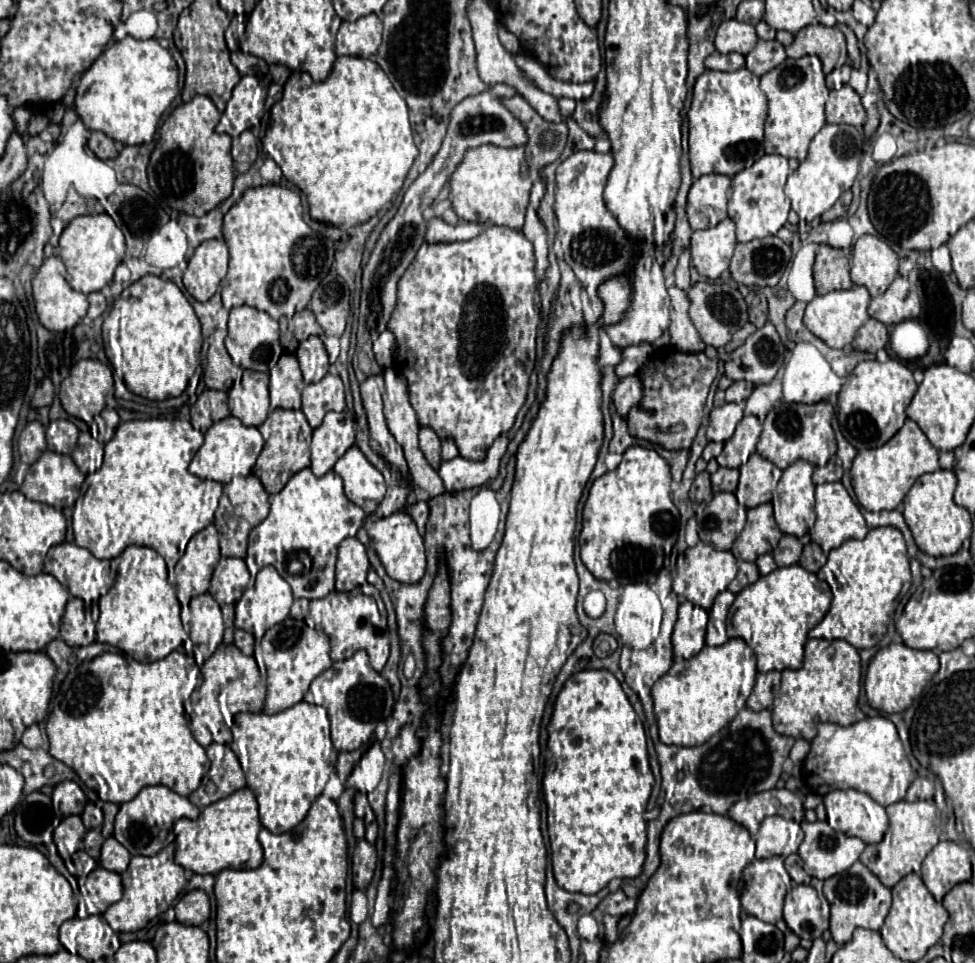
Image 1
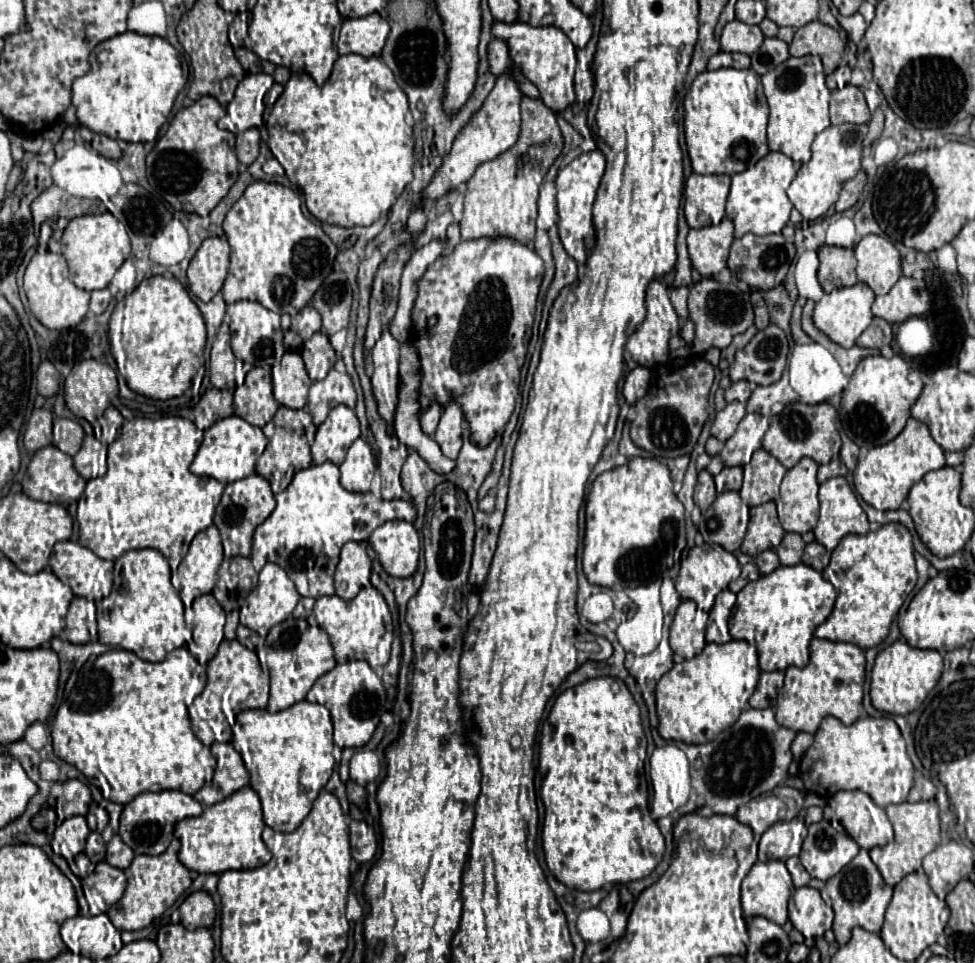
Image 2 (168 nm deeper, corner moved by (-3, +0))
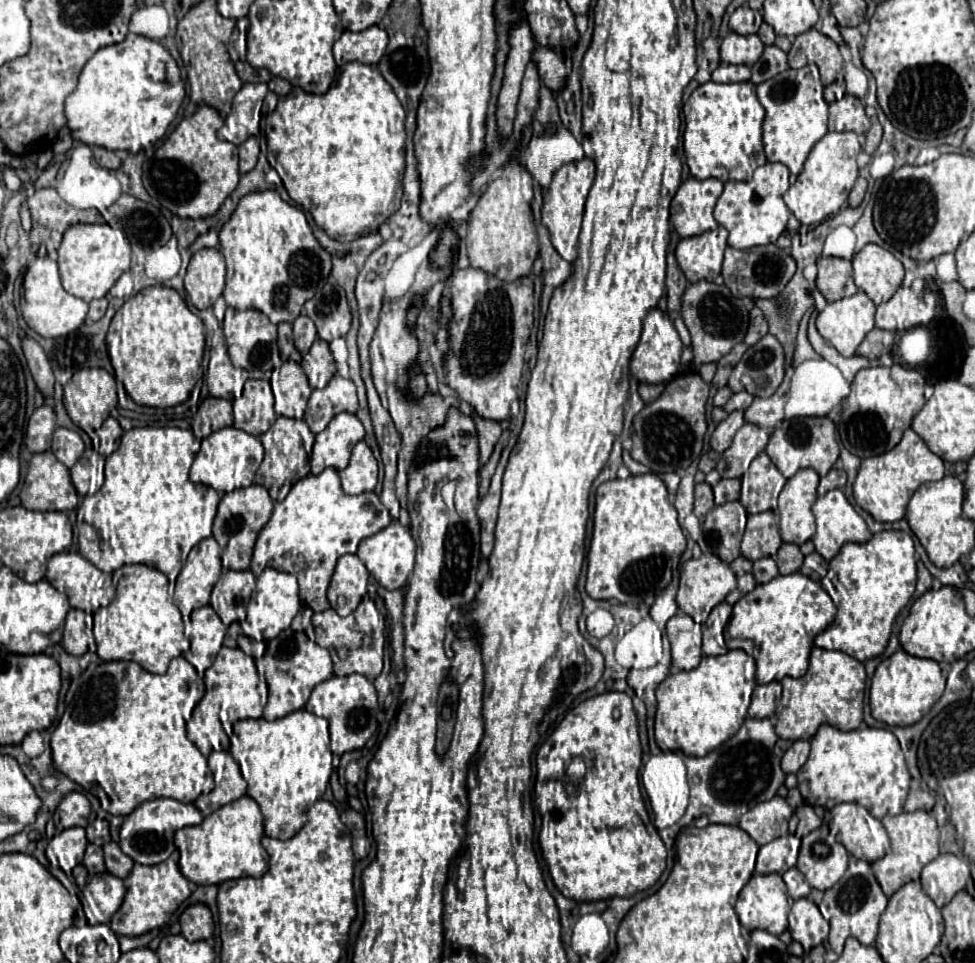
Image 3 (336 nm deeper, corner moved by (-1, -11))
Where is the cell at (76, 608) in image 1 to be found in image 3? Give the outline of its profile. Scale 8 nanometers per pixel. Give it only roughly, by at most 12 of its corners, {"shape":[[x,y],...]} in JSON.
{"shape":[[71,609],[61,645],[71,655],[96,652],[92,615]]}

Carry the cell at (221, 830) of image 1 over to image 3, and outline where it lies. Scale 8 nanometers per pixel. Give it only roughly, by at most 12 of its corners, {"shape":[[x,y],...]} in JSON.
{"shape":[[241,797],[175,833],[197,885],[261,877],[259,805]]}

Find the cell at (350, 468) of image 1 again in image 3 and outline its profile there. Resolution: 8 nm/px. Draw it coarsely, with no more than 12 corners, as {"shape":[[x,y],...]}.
{"shape":[[365,441],[339,471],[347,495],[373,491],[377,461]]}

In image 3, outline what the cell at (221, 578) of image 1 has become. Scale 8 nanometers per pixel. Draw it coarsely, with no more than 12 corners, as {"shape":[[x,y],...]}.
{"shape":[[225,571],[211,607],[225,625],[245,619],[251,571]]}

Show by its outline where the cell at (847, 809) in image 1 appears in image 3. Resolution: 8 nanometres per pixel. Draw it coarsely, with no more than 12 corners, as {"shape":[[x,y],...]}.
{"shape":[[857,803],[831,809],[837,839],[873,863],[889,851],[885,827]]}

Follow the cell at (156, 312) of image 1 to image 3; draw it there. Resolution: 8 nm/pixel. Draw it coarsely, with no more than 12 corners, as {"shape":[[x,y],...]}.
{"shape":[[175,289],[127,299],[107,333],[137,405],[173,407],[195,387],[203,321]]}

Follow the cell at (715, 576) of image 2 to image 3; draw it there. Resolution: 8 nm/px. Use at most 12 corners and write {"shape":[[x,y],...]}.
{"shape":[[713,553],[683,565],[677,605],[695,623],[737,587]]}

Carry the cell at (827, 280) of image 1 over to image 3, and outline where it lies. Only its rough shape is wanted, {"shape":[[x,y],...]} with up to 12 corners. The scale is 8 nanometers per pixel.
{"shape":[[817,259],[817,289],[827,303],[857,293],[851,261]]}

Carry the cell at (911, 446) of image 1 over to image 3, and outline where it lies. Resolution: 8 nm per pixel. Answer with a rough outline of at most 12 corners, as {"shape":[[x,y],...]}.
{"shape":[[907,429],[863,459],[853,497],[875,521],[905,517],[915,489],[943,477],[943,459]]}

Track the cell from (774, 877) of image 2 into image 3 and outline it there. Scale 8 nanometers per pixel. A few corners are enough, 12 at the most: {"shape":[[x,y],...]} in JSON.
{"shape":[[755,873],[735,911],[745,929],[781,935],[791,901],[781,875]]}

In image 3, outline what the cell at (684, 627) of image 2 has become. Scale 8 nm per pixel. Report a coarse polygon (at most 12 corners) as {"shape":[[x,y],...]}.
{"shape":[[677,613],[667,623],[673,667],[702,659],[702,627]]}

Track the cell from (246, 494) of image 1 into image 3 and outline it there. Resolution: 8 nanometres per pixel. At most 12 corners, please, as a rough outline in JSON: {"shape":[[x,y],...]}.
{"shape":[[265,487],[225,493],[213,523],[223,571],[249,567],[273,501]]}

